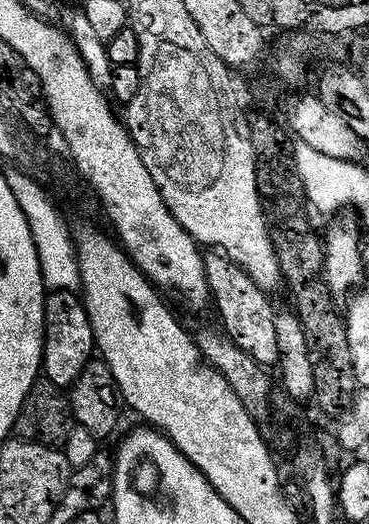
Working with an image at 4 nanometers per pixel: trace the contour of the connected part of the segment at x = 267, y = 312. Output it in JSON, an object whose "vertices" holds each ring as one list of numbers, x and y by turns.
{"vertices":[[208,251,203,257,205,266,205,278,211,291,210,299,213,301,213,308,219,311,218,323,221,325,229,339,238,347,262,366,274,365,278,361,277,336,275,330,276,305,271,305,272,297,262,292,241,270,241,266,234,264,231,259,222,252]]}

